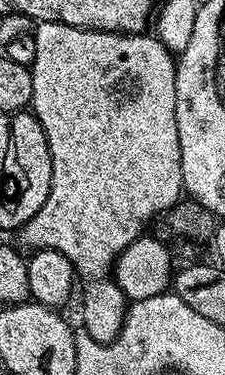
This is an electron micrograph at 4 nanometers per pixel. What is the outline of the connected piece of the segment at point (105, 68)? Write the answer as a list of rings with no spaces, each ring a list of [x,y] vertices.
[[[38,23],[32,31],[34,40],[36,41],[36,57],[34,63],[30,66],[30,72],[32,73],[32,97],[30,98],[32,104],[32,114],[40,121],[40,125],[44,129],[44,137],[48,141],[48,149],[52,153],[52,189],[48,193],[48,201],[44,201],[44,205],[40,209],[40,213],[36,213],[36,217],[32,217],[26,223],[25,227],[21,228],[20,236],[24,242],[30,246],[30,249],[49,249],[52,251],[59,251],[64,253],[64,257],[68,257],[68,261],[74,267],[77,278],[82,279],[86,284],[81,284],[80,295],[82,291],[82,323],[84,326],[85,334],[91,335],[98,343],[110,343],[120,333],[120,329],[124,325],[126,320],[126,308],[128,306],[128,300],[125,293],[120,289],[120,285],[112,277],[114,269],[114,262],[118,260],[118,256],[124,253],[124,249],[128,249],[128,245],[132,245],[132,241],[136,241],[147,230],[146,227],[154,218],[165,216],[166,211],[174,203],[177,203],[179,199],[183,198],[184,188],[182,186],[182,162],[180,161],[180,133],[176,129],[176,59],[175,56],[166,48],[160,40],[158,40],[153,34],[139,33],[136,35],[124,35],[120,31],[86,31],[82,27],[69,27],[63,23]]]

